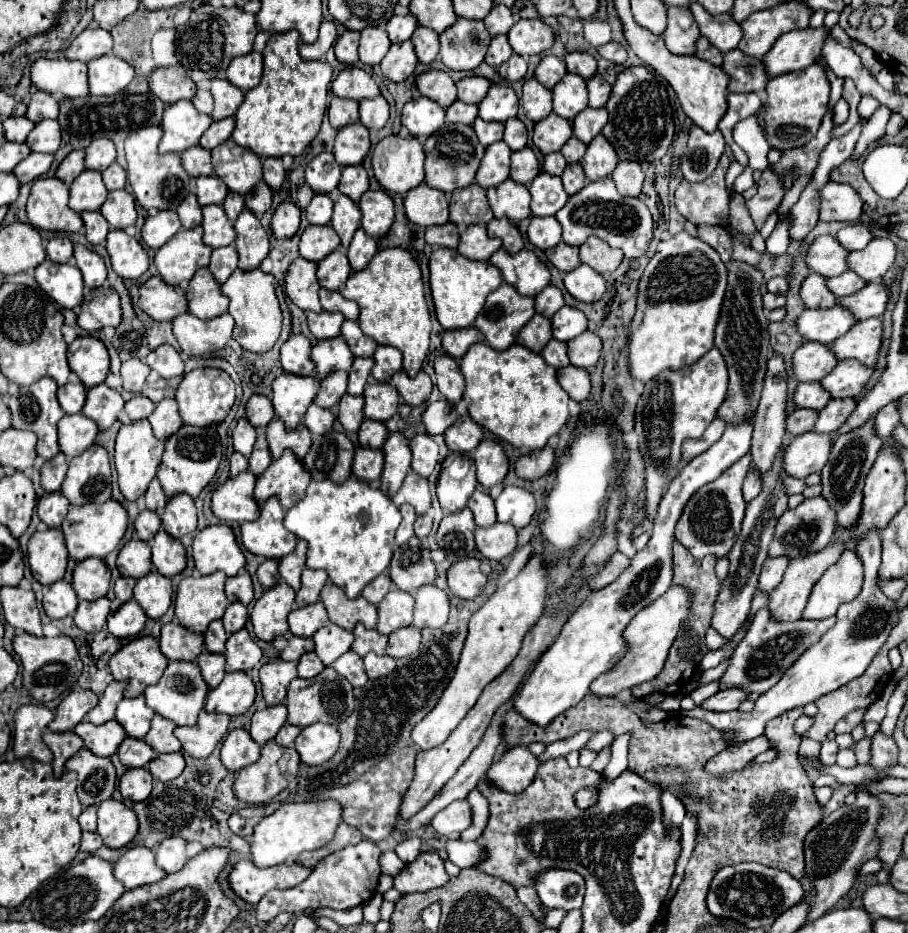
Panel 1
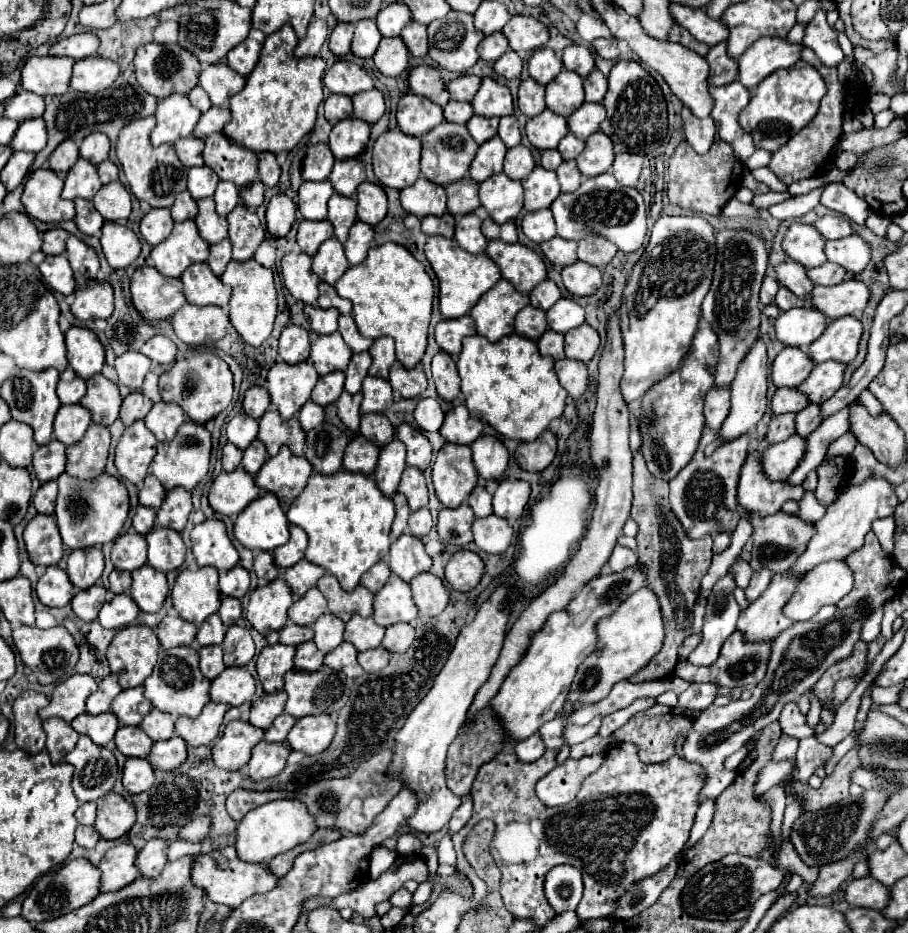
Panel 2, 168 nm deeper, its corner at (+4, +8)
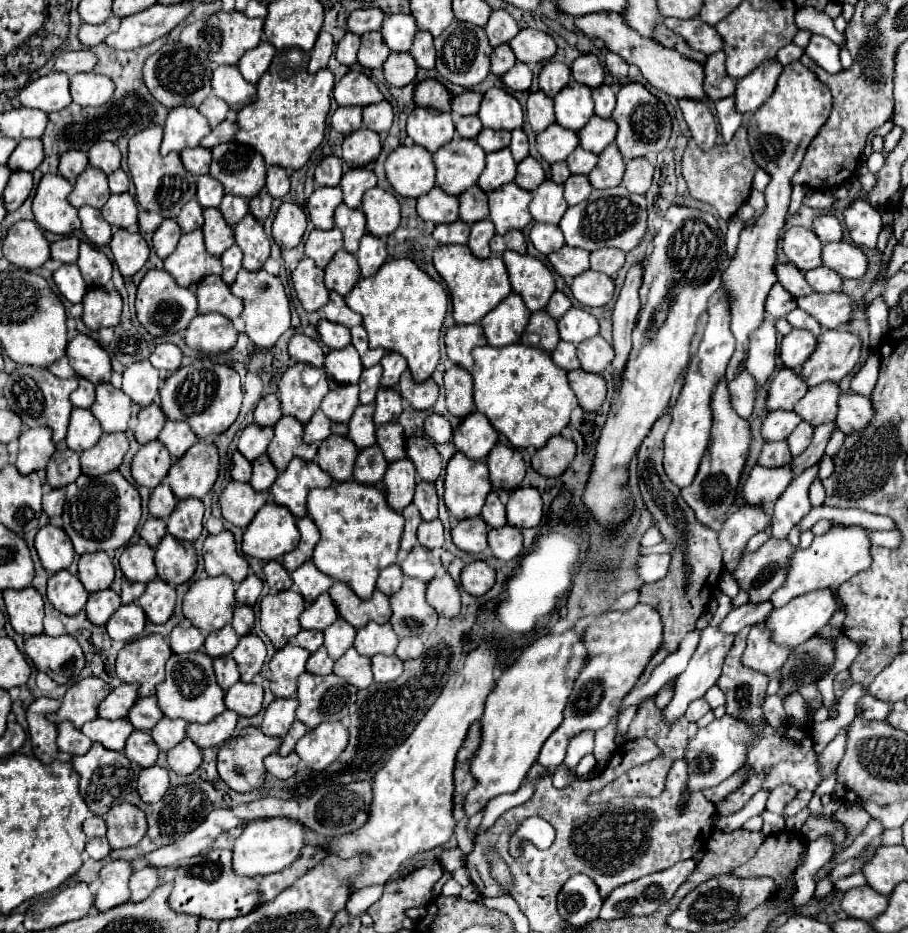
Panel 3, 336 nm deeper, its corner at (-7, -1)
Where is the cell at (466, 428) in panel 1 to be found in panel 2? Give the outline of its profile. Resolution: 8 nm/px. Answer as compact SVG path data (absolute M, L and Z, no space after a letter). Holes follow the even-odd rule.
M460 404L446 412L440 434L446 438L446 442L452 442L452 444L472 444L478 436L482 436L482 428L484 424L472 418L468 414L468 408Z

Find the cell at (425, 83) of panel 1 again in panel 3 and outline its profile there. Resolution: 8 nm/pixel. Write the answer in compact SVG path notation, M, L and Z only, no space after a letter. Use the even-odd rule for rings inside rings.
M425 79L415 85L413 99L419 107L431 107L437 111L451 111L451 95L437 79Z

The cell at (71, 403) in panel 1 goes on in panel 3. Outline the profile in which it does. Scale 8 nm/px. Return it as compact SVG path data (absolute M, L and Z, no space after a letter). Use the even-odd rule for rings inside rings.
M79 379L79 389L71 393L71 403L73 407L89 409L95 401L95 385L87 379Z

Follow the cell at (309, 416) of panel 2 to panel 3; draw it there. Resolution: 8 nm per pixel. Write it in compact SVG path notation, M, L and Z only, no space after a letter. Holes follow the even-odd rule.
M319 409L311 421L305 425L305 435L303 441L305 443L321 443L325 437L331 435L331 421L325 417L325 413Z

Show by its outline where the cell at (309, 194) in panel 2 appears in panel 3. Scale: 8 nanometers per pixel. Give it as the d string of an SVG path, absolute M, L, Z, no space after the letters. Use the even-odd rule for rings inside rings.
M339 187L333 189L315 189L311 197L307 199L307 213L317 229L331 229L333 223L333 213L337 205L343 203L343 193Z

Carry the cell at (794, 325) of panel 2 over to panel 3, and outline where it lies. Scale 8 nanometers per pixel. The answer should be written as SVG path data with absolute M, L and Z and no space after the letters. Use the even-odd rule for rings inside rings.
M793 329L789 335L783 337L783 343L779 349L779 359L783 367L797 371L813 351L813 345L817 345L817 337L813 337L809 331Z

